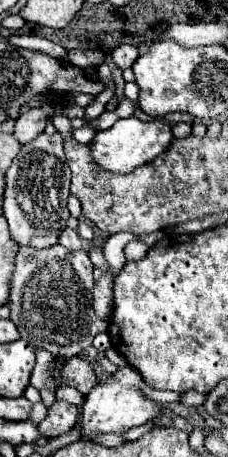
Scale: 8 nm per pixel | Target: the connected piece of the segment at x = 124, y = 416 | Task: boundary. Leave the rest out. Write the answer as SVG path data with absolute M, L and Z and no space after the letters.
M127 366L127 368L119 368L119 372L115 372L111 380L103 380L99 386L95 386L87 394L85 404L83 404L81 438L93 440L97 434L107 434L107 432L121 434L129 428L141 426L147 420L157 418L161 404L143 398L139 392L139 382L141 382L141 376L131 366Z

